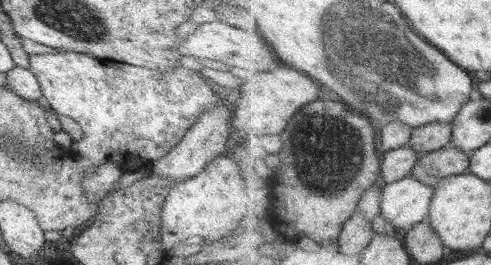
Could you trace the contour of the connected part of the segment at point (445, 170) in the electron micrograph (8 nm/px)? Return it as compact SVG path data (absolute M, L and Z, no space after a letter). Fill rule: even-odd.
M450 145L436 152L423 154L411 175L427 185L436 186L441 179L469 172L471 160L471 154Z

